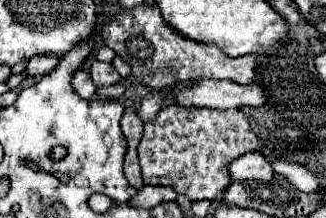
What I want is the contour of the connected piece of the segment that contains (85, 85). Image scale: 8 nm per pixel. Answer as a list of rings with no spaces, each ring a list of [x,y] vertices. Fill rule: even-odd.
[[[76,71],[74,77],[72,77],[72,89],[76,91],[76,95],[80,95],[82,99],[92,99],[94,95],[94,81],[90,79],[90,73],[86,71]]]

